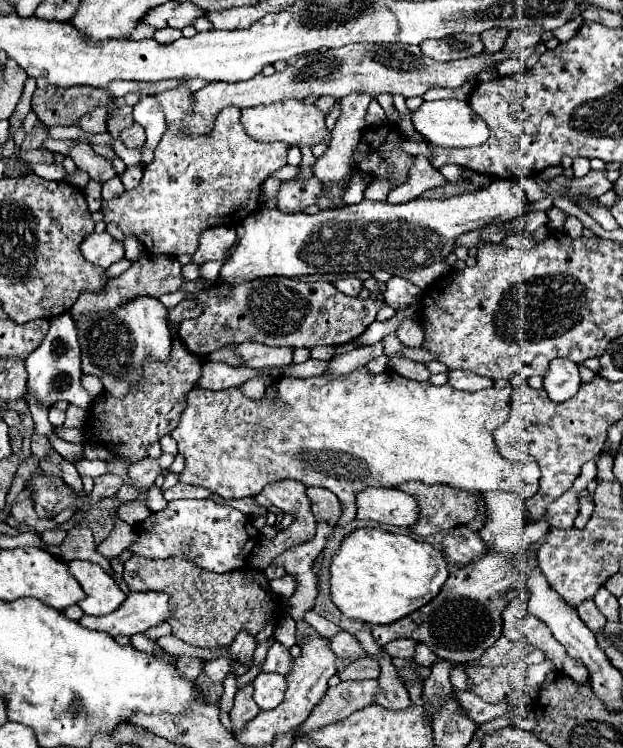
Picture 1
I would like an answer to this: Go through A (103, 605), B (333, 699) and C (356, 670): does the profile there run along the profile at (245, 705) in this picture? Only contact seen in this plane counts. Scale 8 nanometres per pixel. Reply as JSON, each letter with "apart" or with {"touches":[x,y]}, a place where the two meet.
{"A":"apart","B":"apart","C":"apart"}

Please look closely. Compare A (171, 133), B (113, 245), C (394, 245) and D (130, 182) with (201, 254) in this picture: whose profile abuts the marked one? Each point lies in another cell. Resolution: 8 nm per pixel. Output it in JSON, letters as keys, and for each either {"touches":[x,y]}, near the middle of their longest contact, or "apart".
{"A":{"touches":[207,229]},"B":"apart","C":{"touches":[233,246]},"D":"apart"}

